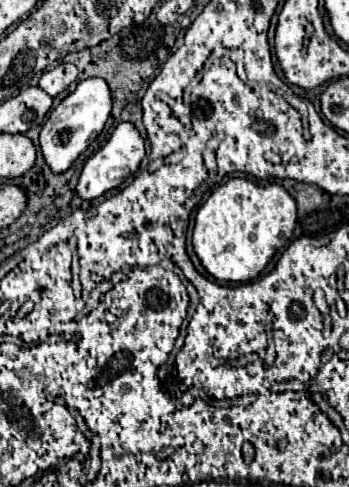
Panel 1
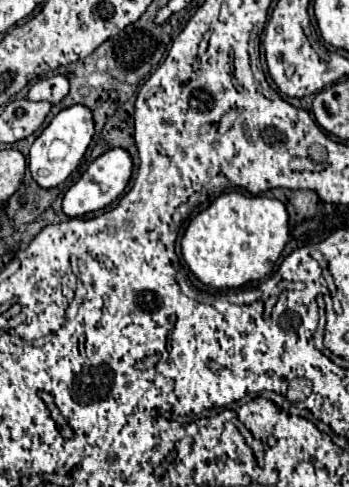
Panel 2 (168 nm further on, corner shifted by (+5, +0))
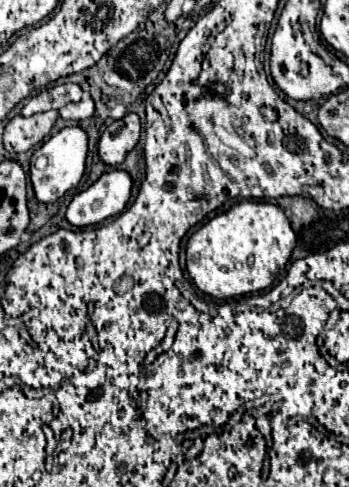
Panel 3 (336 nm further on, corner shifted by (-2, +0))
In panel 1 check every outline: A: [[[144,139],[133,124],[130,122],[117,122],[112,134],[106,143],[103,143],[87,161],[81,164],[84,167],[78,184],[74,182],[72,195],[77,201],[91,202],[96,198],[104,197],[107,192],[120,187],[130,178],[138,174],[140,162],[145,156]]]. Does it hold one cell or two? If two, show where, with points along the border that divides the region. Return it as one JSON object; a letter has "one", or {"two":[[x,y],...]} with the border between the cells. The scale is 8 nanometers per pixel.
{"A":"one"}

